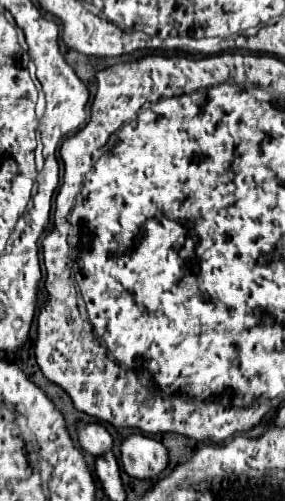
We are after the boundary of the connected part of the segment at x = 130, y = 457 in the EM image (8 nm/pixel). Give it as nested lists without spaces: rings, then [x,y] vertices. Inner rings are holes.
[[[131,433],[121,441],[123,469],[137,479],[155,479],[167,467],[167,449],[141,433]]]

